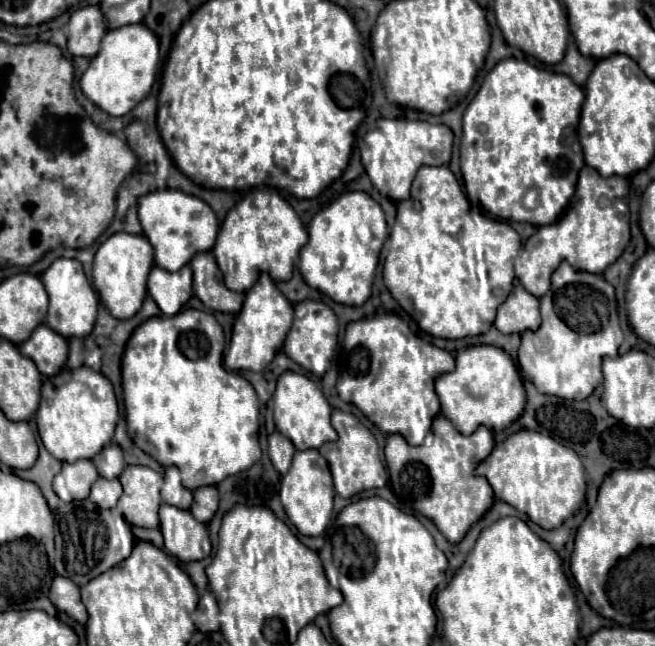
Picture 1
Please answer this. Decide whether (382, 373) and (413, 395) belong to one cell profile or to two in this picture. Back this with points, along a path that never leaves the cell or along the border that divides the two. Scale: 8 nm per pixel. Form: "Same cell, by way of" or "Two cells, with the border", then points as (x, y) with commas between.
Same cell, by way of (396, 390)

